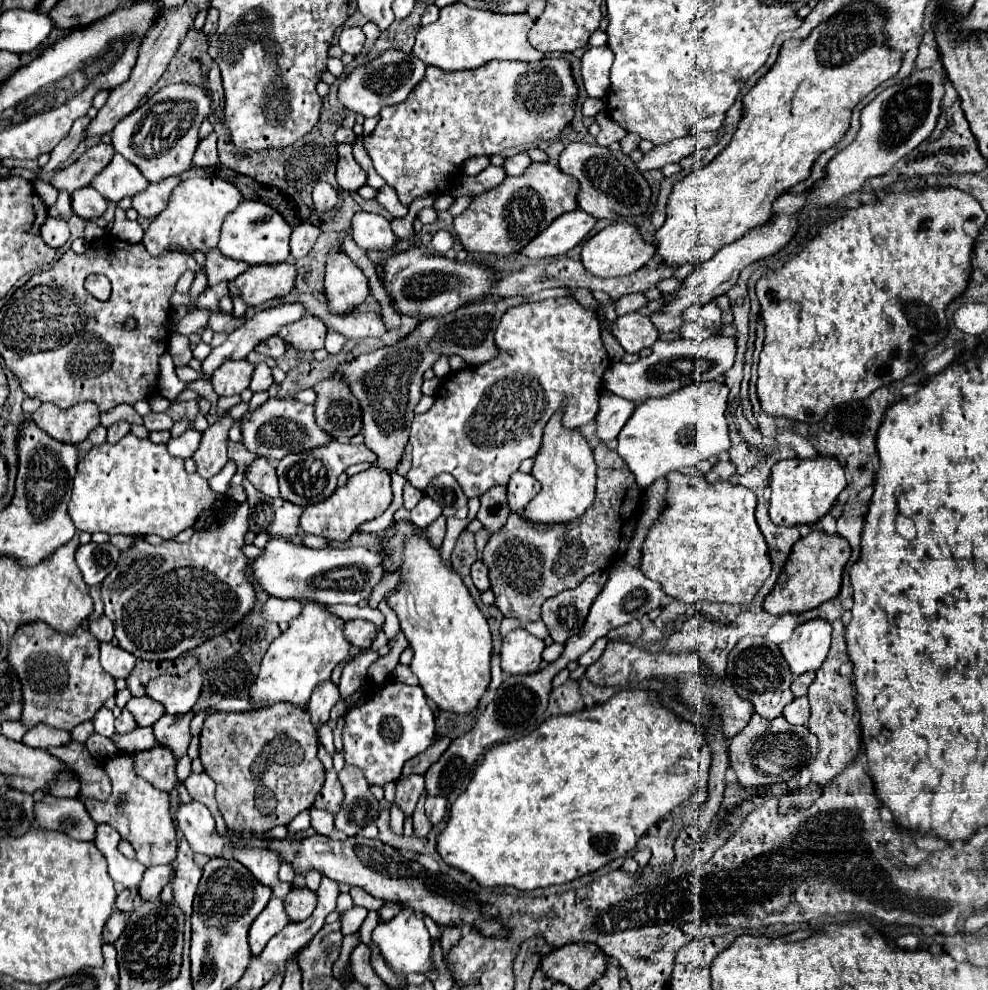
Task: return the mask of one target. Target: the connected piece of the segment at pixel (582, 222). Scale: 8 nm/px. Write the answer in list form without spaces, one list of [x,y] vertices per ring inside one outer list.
[[[582,209],[560,215],[548,229],[544,229],[522,249],[522,255],[530,259],[566,255],[594,229],[594,225],[596,219]]]

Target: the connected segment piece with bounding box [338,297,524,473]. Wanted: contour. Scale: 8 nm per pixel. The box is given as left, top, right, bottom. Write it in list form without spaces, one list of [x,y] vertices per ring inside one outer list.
[[[506,297],[500,301],[484,299],[460,307],[442,319],[422,321],[416,331],[412,331],[394,347],[382,347],[338,367],[338,373],[348,381],[352,393],[362,405],[362,433],[366,439],[364,445],[378,455],[376,465],[380,469],[394,473],[402,461],[410,433],[408,427],[414,419],[414,407],[422,397],[422,375],[432,367],[432,363],[436,363],[434,359],[440,359],[440,355],[458,355],[466,361],[466,365],[480,365],[494,359],[498,355],[498,347],[494,345],[494,331],[500,323],[500,317],[508,307],[516,307],[520,303],[524,303],[524,297]]]

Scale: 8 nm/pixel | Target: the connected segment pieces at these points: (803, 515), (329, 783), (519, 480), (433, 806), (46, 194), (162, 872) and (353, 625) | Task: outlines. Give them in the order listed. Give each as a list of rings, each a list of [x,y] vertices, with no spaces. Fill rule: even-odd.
[[[818,457],[812,461],[788,459],[772,467],[770,475],[770,519],[780,527],[816,525],[836,503],[838,495],[846,489],[846,477],[842,465],[832,457]]]
[[[326,771],[326,781],[324,781],[320,793],[316,795],[314,807],[336,815],[336,811],[340,811],[340,807],[342,807],[342,801],[344,801],[344,791],[342,791],[336,771]]]
[[[516,471],[510,477],[506,489],[508,489],[506,499],[508,499],[510,513],[522,513],[522,509],[526,507],[526,503],[530,503],[538,495],[540,483],[532,475],[526,475],[526,473]]]
[[[426,797],[426,817],[432,825],[438,825],[446,813],[446,799],[444,797]]]
[[[32,179],[32,181],[34,181],[34,191],[42,197],[42,201],[46,205],[52,205],[56,201],[56,197],[58,197],[58,191],[50,183],[44,183],[42,179]]]
[[[160,865],[160,867],[146,869],[142,883],[140,883],[140,897],[144,901],[156,899],[160,891],[164,889],[164,885],[170,881],[170,877],[172,877],[172,865]]]
[[[354,619],[344,623],[344,635],[356,649],[368,649],[376,637],[376,625],[364,619]]]

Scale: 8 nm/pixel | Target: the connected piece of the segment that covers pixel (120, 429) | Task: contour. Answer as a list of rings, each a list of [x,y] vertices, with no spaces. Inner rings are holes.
[[[114,423],[112,427],[108,427],[108,443],[118,443],[124,435],[130,433],[130,425],[128,423]]]

